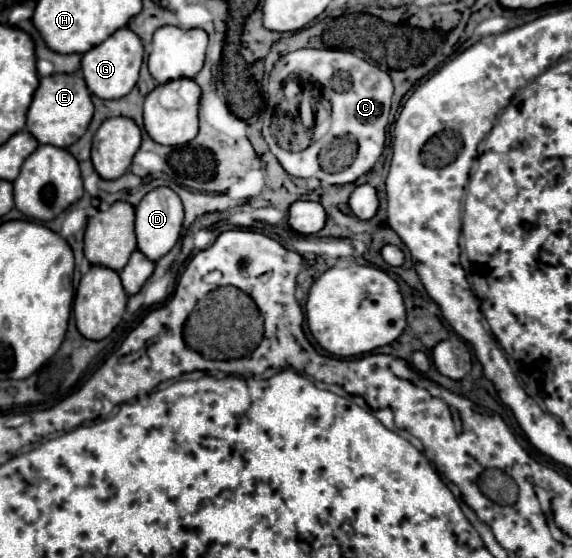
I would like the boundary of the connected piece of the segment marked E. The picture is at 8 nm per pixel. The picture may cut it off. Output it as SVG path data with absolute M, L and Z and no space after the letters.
M82 72L42 76L40 86L34 92L34 100L28 108L26 130L40 144L52 144L52 146L58 146L58 148L68 148L86 132L86 128L92 120L92 112L94 112L92 96L90 96L90 90L84 82Z

